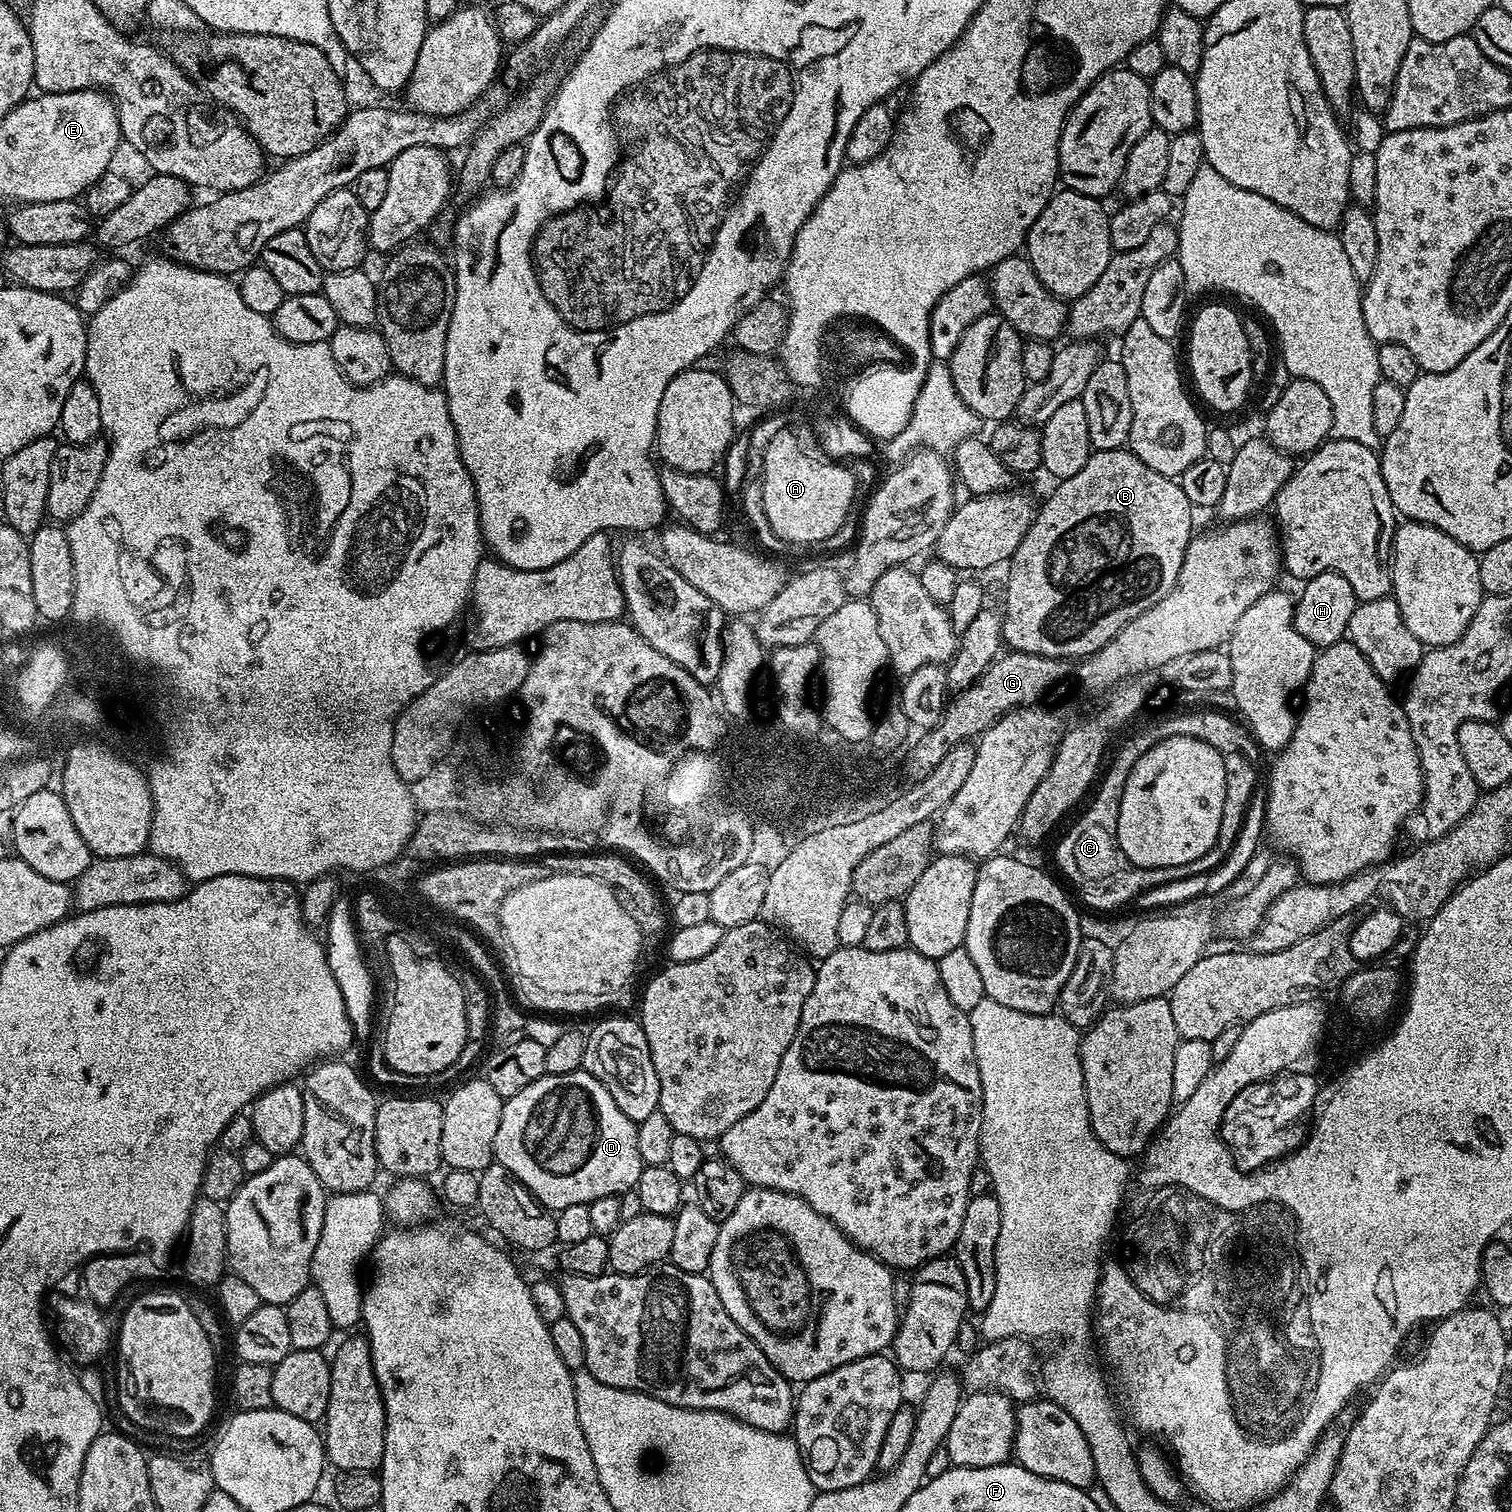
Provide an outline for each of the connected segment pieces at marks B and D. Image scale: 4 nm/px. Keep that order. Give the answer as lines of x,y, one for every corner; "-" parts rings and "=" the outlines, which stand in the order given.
1115,448
1109,452
1093,451
1086,466
1082,466
1078,474
1059,481
1055,486
1057,488
1045,498
1044,505
1042,503
1039,505
1037,514
1032,519
1030,530
1026,530
1018,550
1010,561
1008,585
1002,596
1004,598
1004,608
1002,607
1004,643
1013,652
1057,658
1069,658
1068,656
1083,658
1092,652
1097,652
1102,646
1106,646
1106,642
1110,642
1110,638
1114,638
1114,634
1118,634
1118,630
1122,630
1126,622
1138,618
1138,614
1150,610
1150,606
1154,606
1162,598
1166,598
1166,594
1170,594
1182,570
1188,544
1194,535
1194,529
1192,529
1194,509
1186,498
1186,494
1182,494
1182,486
1179,482
1173,477
1158,474
1158,470
1150,470
1146,462
1142,462
1131,450
1124,448
=
581,1070
561,1076
545,1074
530,1082
526,1090
518,1090
518,1094
505,1099
502,1122
498,1122
498,1134
494,1138
494,1160
506,1166
518,1182
529,1188
537,1202
549,1210
589,1205
598,1198
620,1196
635,1189
640,1172
646,1167
638,1152
636,1126
637,1121
626,1118
626,1114
618,1110
618,1102
610,1098
610,1090
589,1072

